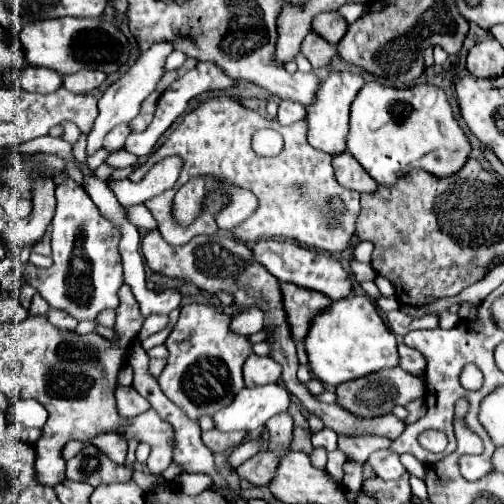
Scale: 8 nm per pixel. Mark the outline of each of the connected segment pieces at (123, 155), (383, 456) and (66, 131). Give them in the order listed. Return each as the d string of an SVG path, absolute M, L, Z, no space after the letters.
M119 150L119 152L115 152L113 156L107 158L107 162L109 162L111 166L115 166L115 168L133 166L133 164L137 164L139 160L141 160L139 156L131 156L131 152L127 152L127 150Z
M377 450L369 456L367 462L375 468L377 476L383 480L399 480L407 472L407 468L401 464L399 456L391 450Z
M63 122L63 140L75 144L79 136L81 136L81 130L73 122Z

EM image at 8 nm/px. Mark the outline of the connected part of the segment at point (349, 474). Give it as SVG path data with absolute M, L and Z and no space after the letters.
M347 460L343 465L343 484L350 491L358 491L363 482L363 464Z

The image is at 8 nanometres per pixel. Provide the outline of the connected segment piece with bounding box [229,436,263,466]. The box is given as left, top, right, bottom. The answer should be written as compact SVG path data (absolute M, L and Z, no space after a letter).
M257 436L257 438L253 438L253 440L247 440L247 442L239 444L239 446L231 452L229 464L231 464L231 466L237 466L237 464L243 464L245 460L253 458L253 456L261 450L261 442L263 442L263 438Z

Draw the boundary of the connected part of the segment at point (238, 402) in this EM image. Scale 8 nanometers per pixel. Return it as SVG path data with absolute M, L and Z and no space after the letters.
M281 384L243 388L227 408L213 414L213 422L221 432L255 432L263 428L269 418L285 412L289 404L289 392Z

